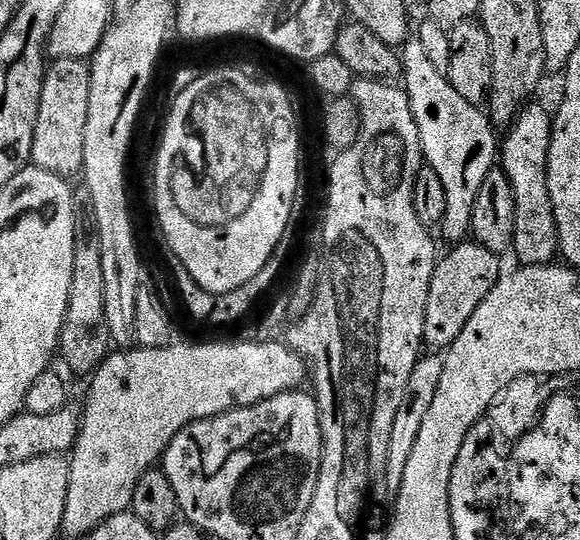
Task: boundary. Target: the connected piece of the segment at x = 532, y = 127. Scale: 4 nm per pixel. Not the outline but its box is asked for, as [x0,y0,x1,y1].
[502,104,560,266]

